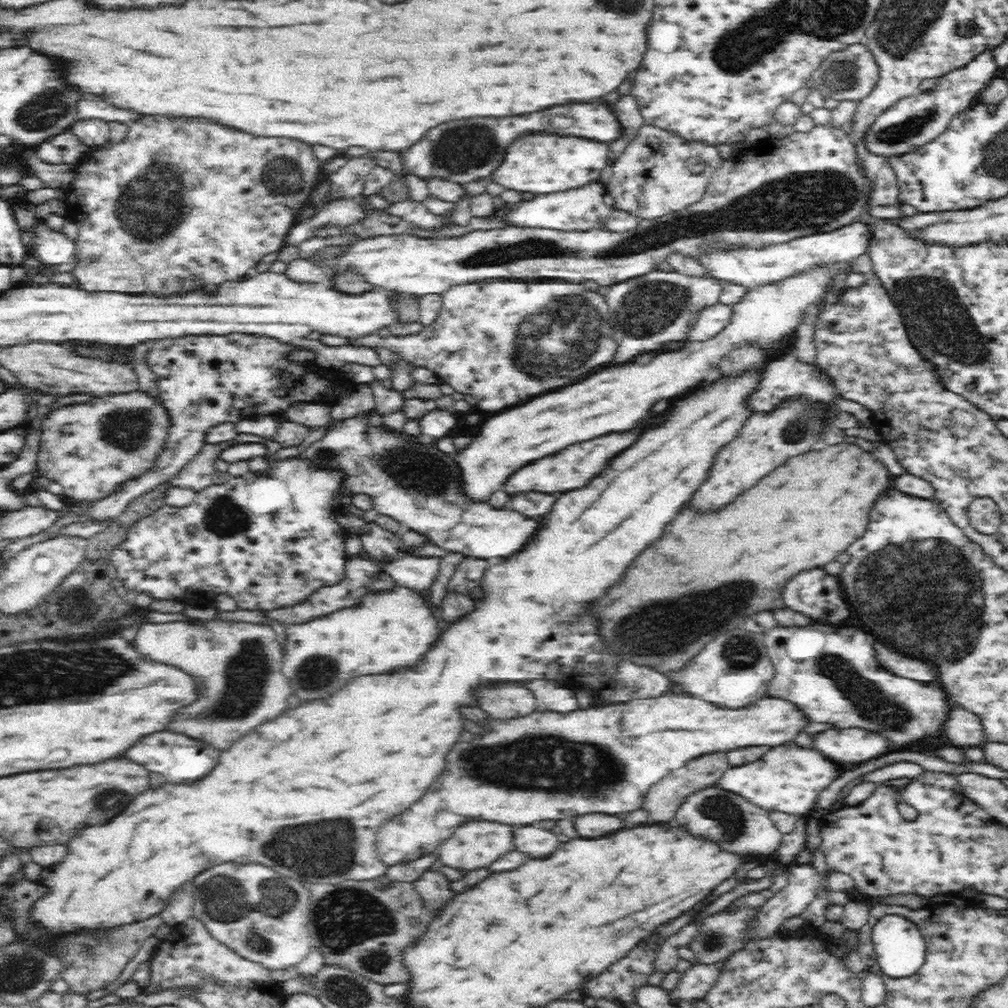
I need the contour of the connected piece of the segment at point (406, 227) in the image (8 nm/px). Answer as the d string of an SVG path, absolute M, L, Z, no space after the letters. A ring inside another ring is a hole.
M359 197L357 200L364 209L364 216L358 222L350 226L320 226L314 230L314 237L334 238L334 236L344 236L344 234L354 234L366 240L380 236L410 235L412 230L419 227L395 214L374 208L365 198Z

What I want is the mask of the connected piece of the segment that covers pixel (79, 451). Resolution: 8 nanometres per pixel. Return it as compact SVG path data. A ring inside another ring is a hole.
M118 392L94 396L85 404L60 406L50 410L42 420L36 468L42 478L62 486L66 500L96 502L119 491L125 482L153 469L165 450L170 428L171 418L166 407L159 397L152 398L146 392Z

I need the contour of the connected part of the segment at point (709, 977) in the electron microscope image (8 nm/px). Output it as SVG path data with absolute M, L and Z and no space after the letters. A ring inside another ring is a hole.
M730 955L726 960L718 960L714 964L693 964L681 974L678 986L669 991L669 996L671 998L685 998L686 1000L703 998L716 984L729 958Z

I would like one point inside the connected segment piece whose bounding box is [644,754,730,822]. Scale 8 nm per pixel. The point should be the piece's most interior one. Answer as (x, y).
(663, 801)

